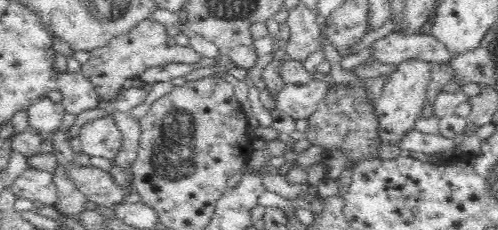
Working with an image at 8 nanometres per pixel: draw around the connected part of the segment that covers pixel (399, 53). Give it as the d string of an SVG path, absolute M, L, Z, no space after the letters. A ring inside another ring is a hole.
M396 31L375 41L373 45L374 58L369 63L378 62L398 66L408 61L423 61L429 63L449 63L458 53L449 49L447 43L437 39L433 34L414 34L401 36Z

